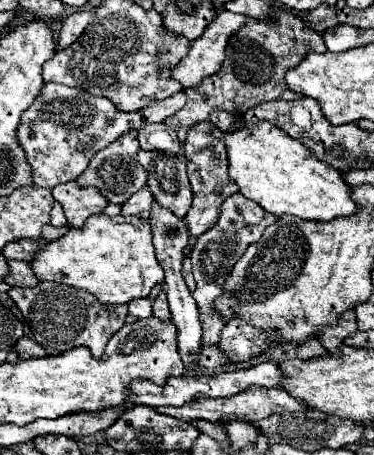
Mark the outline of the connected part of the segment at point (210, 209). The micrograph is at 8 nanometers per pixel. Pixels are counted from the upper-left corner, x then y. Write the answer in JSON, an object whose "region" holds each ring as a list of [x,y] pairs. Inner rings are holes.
{"region":[[[198,122],[198,126],[192,126],[186,134],[186,140],[182,144],[184,156],[186,156],[186,168],[188,168],[188,178],[192,184],[194,200],[192,206],[186,214],[186,224],[190,232],[190,240],[186,246],[186,254],[190,256],[190,250],[200,234],[204,234],[208,228],[212,228],[220,216],[220,206],[222,202],[238,192],[238,186],[234,180],[228,176],[228,160],[226,160],[226,146],[224,146],[224,132],[212,126],[210,122]]]}

